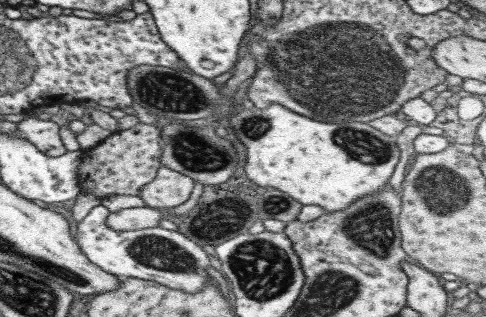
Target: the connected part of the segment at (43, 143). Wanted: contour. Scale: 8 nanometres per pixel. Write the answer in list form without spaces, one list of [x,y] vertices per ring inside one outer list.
[[[25,116],[16,123],[17,132],[45,156],[61,156],[66,150],[58,135],[58,126],[36,116]]]

